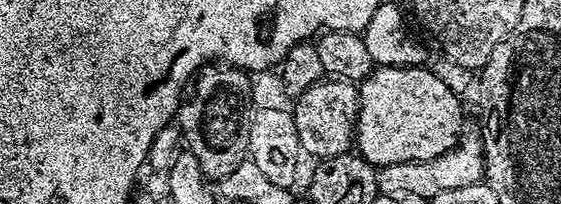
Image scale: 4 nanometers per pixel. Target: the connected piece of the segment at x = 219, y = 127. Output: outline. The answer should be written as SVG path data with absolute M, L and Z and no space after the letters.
M210 63L197 74L191 92L177 110L175 121L180 126L184 144L188 152L195 155L203 175L210 182L217 183L222 177L231 175L231 171L249 156L247 122L251 116L249 92L253 89L249 80L251 77L246 70L224 63Z

